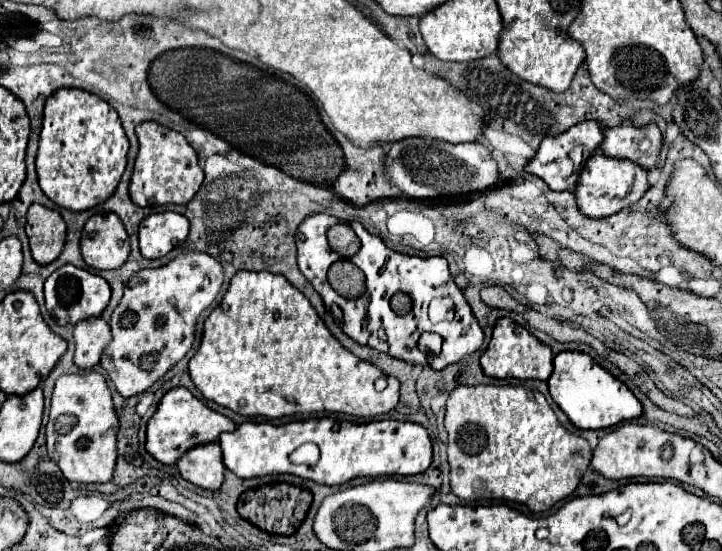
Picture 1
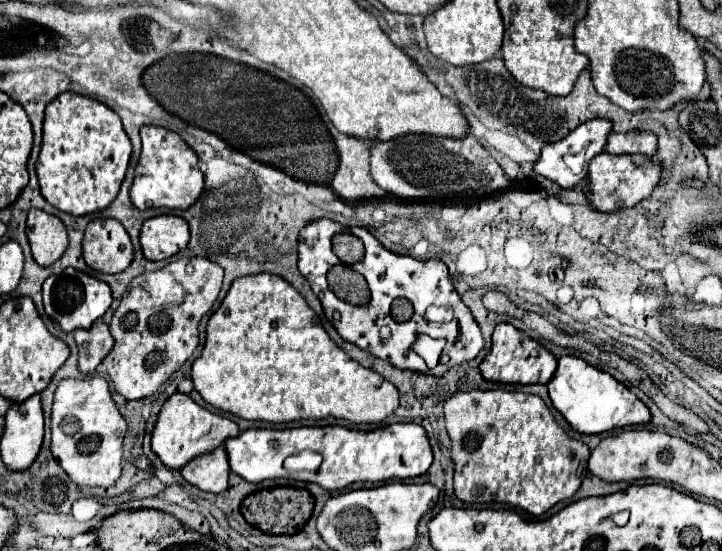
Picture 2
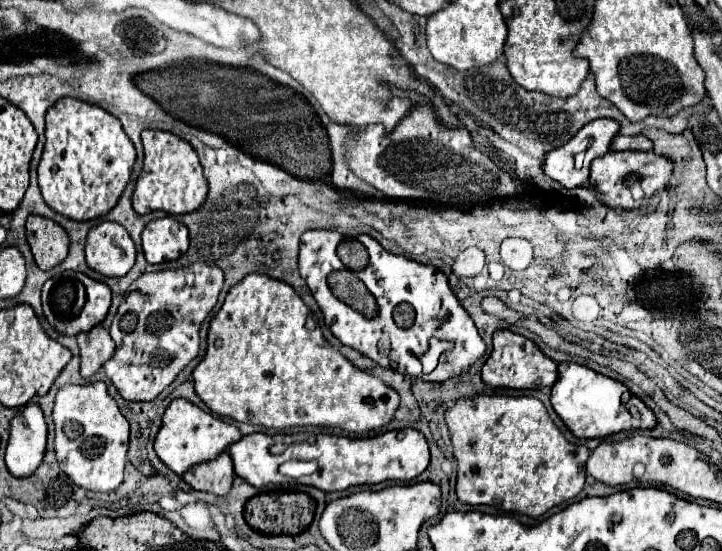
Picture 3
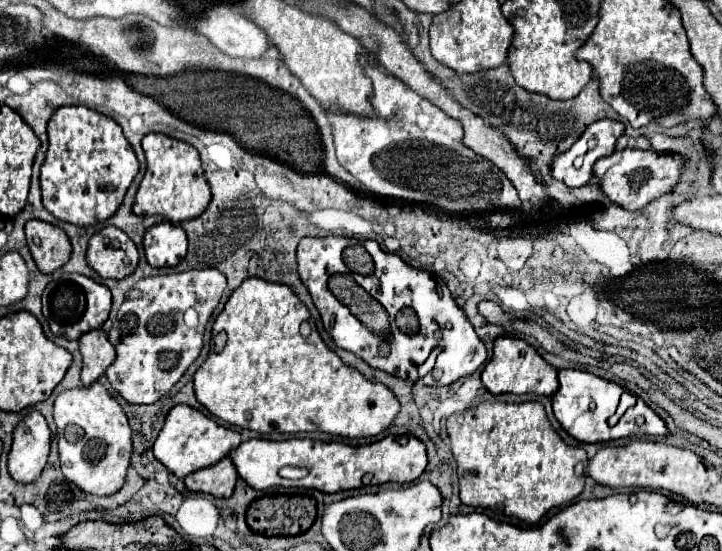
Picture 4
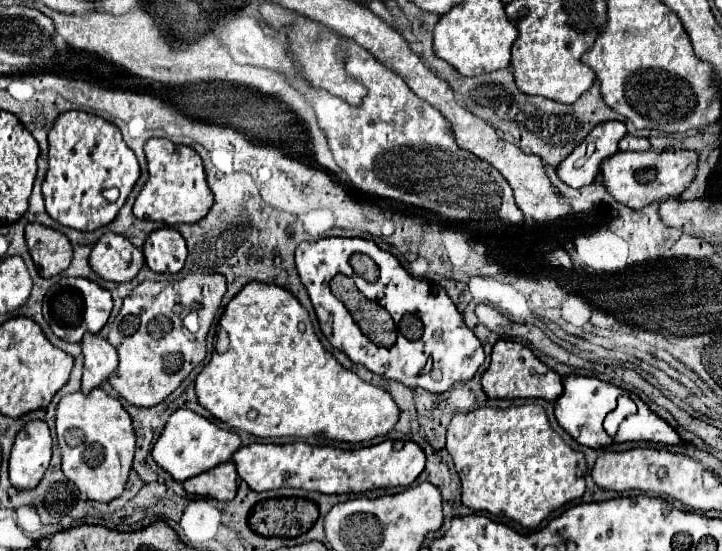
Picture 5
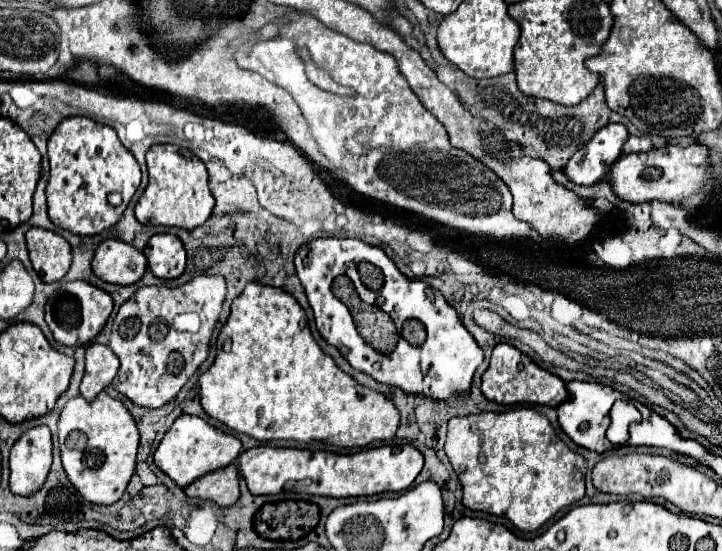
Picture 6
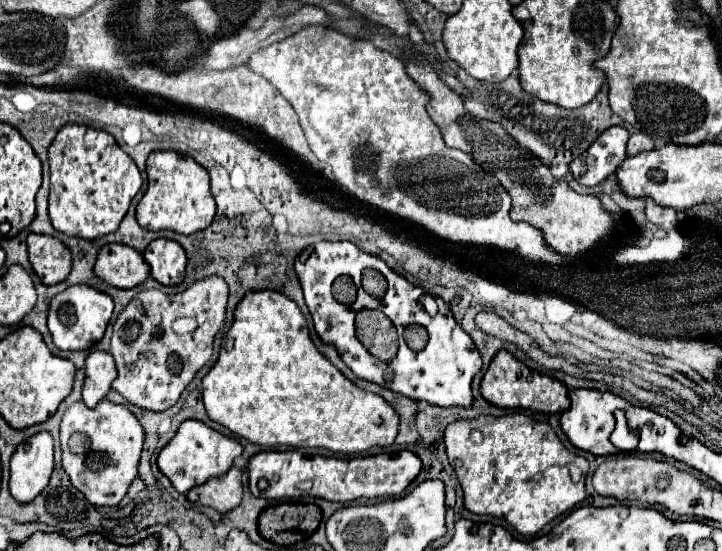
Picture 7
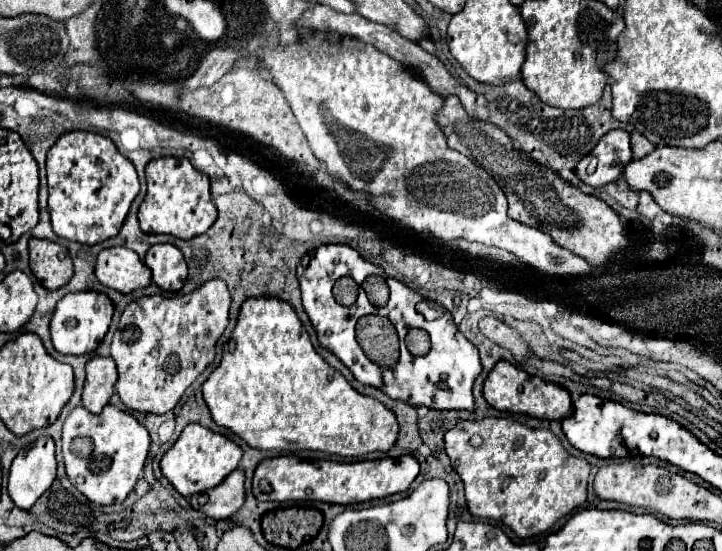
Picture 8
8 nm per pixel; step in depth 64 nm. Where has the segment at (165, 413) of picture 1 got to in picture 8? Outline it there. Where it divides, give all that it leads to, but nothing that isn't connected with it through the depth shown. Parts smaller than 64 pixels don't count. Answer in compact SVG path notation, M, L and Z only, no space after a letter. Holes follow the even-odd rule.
M188 424L182 430L180 438L174 442L174 446L170 446L162 456L160 470L182 496L192 496L196 492L204 492L220 484L238 466L240 458L242 448L230 438L212 432L200 424Z

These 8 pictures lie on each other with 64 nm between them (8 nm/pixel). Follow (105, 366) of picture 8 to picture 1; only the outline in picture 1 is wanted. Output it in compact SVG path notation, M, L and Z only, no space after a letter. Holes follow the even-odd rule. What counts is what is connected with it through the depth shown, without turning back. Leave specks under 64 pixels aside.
M98 316L76 324L74 326L74 342L76 342L74 364L82 370L96 366L100 362L102 350L110 340L112 340L110 326Z

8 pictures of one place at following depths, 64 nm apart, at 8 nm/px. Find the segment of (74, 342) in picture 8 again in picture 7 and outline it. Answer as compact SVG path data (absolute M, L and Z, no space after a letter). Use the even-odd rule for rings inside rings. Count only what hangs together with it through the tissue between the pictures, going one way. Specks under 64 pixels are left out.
M78 284L74 288L66 288L64 292L60 292L58 296L54 296L50 300L50 308L48 308L48 330L54 338L54 344L60 350L92 348L104 336L104 330L112 316L112 310L114 310L112 298L92 286Z

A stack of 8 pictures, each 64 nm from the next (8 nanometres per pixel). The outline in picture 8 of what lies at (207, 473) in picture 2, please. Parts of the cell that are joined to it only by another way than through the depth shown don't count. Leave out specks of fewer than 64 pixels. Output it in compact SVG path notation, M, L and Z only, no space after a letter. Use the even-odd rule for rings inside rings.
M236 468L218 486L192 494L190 504L194 510L200 510L216 520L230 518L244 504L244 472Z

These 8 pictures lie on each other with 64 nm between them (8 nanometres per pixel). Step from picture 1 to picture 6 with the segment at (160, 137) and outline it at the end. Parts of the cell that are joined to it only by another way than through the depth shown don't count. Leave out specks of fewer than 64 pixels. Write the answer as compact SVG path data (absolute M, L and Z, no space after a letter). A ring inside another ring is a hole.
M154 144L146 152L150 180L136 204L136 218L142 224L192 230L202 226L214 208L214 196L208 188L208 170L192 152L174 144Z

